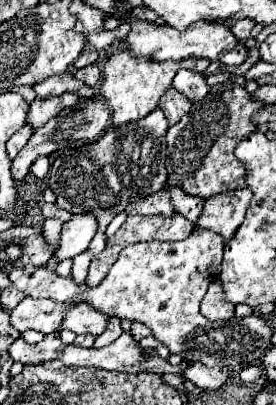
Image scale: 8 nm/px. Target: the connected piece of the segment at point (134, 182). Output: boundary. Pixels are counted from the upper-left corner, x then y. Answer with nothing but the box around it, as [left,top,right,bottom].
[49,108,167,284]

